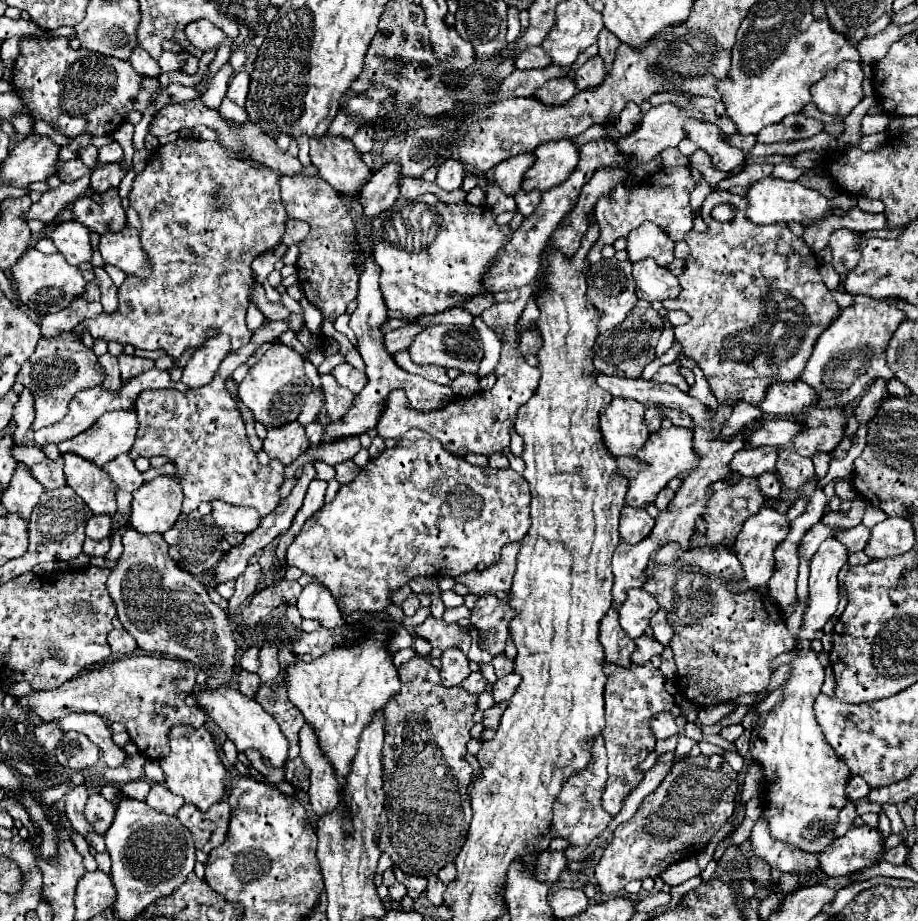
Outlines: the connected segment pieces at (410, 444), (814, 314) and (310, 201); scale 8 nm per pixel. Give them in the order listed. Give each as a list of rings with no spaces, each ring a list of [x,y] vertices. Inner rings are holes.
[[[408,430],[398,440],[398,444],[394,448],[386,448],[378,458],[372,458],[366,464],[366,468],[362,468],[360,474],[350,484],[340,486],[340,490],[336,492],[332,502],[324,504],[306,522],[302,532],[288,546],[286,560],[288,560],[288,566],[296,566],[304,574],[310,574],[310,576],[318,578],[320,584],[324,584],[338,598],[340,610],[344,610],[344,612],[352,612],[352,610],[382,612],[390,604],[390,592],[406,586],[416,576],[440,576],[442,574],[442,576],[456,578],[456,576],[460,576],[464,572],[474,570],[478,564],[492,566],[494,562],[498,562],[502,546],[522,540],[526,536],[528,528],[530,528],[530,490],[528,490],[528,482],[522,478],[522,474],[518,474],[518,472],[514,472],[510,468],[490,468],[490,466],[480,468],[480,466],[472,466],[464,458],[448,454],[436,438],[430,438],[430,434],[426,434],[422,430]]]
[[[716,190],[716,192],[712,192],[710,196],[706,196],[706,200],[704,200],[704,204],[702,204],[702,218],[704,218],[704,222],[706,222],[706,232],[690,232],[690,234],[686,234],[686,244],[688,244],[688,248],[690,248],[690,252],[688,252],[688,256],[686,256],[686,270],[678,276],[678,280],[680,280],[680,286],[682,286],[682,292],[680,292],[680,296],[676,298],[676,300],[666,300],[666,302],[662,302],[662,306],[664,308],[680,308],[680,310],[684,310],[688,316],[690,316],[690,322],[688,324],[684,324],[684,326],[678,326],[676,328],[676,340],[680,340],[682,342],[682,346],[684,346],[684,356],[686,358],[690,358],[690,360],[694,360],[698,366],[700,366],[700,370],[702,370],[702,374],[706,376],[706,380],[708,380],[708,386],[710,386],[710,390],[712,390],[712,394],[718,398],[718,404],[730,404],[730,406],[736,406],[738,402],[748,402],[748,404],[752,404],[752,406],[760,406],[760,402],[762,402],[762,396],[766,394],[766,390],[768,390],[768,386],[774,382],[774,380],[778,380],[778,382],[792,382],[792,380],[798,380],[800,378],[800,374],[802,374],[802,370],[804,370],[804,366],[806,366],[806,362],[808,362],[808,358],[810,358],[810,354],[812,354],[812,348],[814,348],[814,342],[818,340],[818,336],[830,326],[830,322],[834,322],[834,318],[840,314],[840,306],[836,304],[836,300],[832,298],[832,294],[830,294],[830,290],[826,288],[826,284],[822,282],[822,276],[820,276],[820,262],[816,260],[816,256],[814,256],[814,252],[810,250],[810,246],[800,238],[800,236],[796,236],[794,232],[790,232],[788,230],[788,226],[784,224],[784,222],[774,222],[774,224],[754,224],[754,222],[750,222],[750,220],[746,220],[744,218],[744,210],[746,210],[746,200],[744,200],[744,196],[738,196],[738,208],[740,208],[740,212],[730,220],[730,222],[716,222],[712,216],[710,216],[710,212],[712,212],[712,208],[716,206],[716,204],[734,204],[736,202],[736,196],[738,194],[730,194],[730,192],[726,192],[726,190]]]
[[[282,176],[280,188],[288,216],[310,224],[310,234],[306,236],[306,242],[298,244],[300,258],[296,262],[296,268],[302,292],[308,302],[322,312],[322,320],[336,318],[344,314],[348,302],[356,298],[358,268],[364,264],[364,254],[356,238],[356,222],[338,192],[330,184],[322,182],[322,178],[318,176]]]

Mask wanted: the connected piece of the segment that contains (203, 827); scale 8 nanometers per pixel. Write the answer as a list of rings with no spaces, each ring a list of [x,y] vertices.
[[[222,800],[206,812],[200,812],[196,806],[184,804],[178,812],[178,820],[192,832],[196,848],[208,854],[226,838],[230,822],[230,804]]]

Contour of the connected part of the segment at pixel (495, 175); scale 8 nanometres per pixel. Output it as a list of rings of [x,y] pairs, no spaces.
[[[520,154],[520,156],[508,158],[508,160],[496,164],[494,168],[490,168],[490,170],[484,174],[484,178],[486,178],[488,182],[494,182],[496,186],[500,186],[504,194],[514,196],[514,194],[520,190],[522,176],[524,176],[524,172],[530,168],[532,162],[534,162],[534,156],[532,156],[532,154]]]

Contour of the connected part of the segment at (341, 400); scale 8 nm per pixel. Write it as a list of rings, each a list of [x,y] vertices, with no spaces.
[[[324,374],[324,376],[320,376],[320,380],[322,380],[324,398],[326,398],[326,410],[332,420],[340,420],[350,410],[350,406],[354,402],[354,394],[346,388],[338,386],[334,382],[332,374]]]

